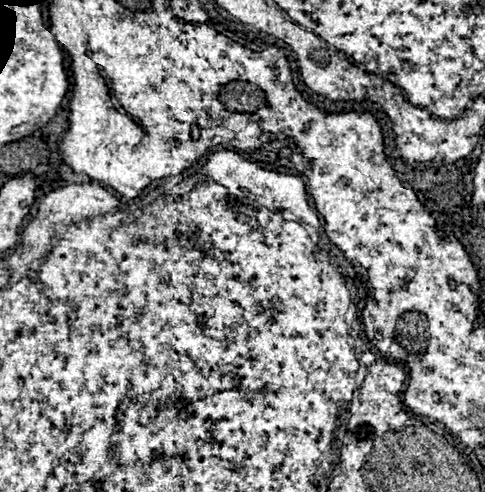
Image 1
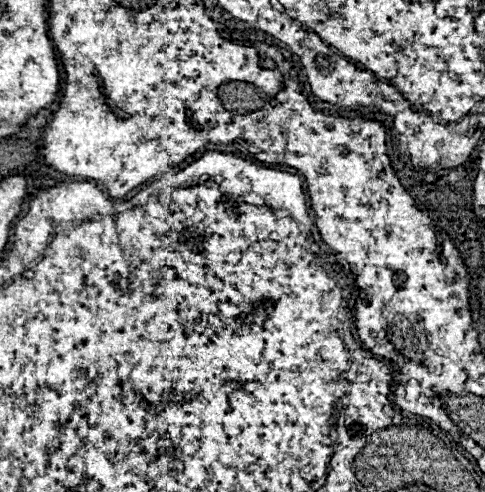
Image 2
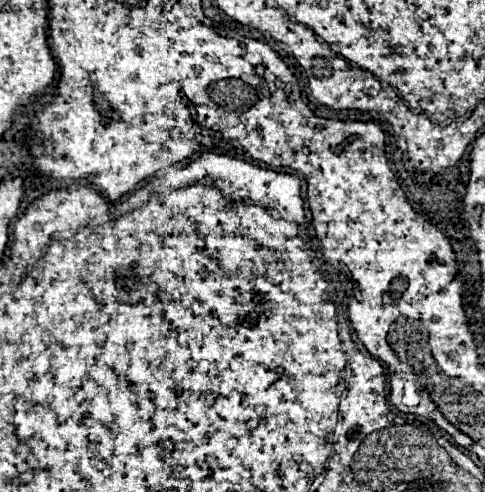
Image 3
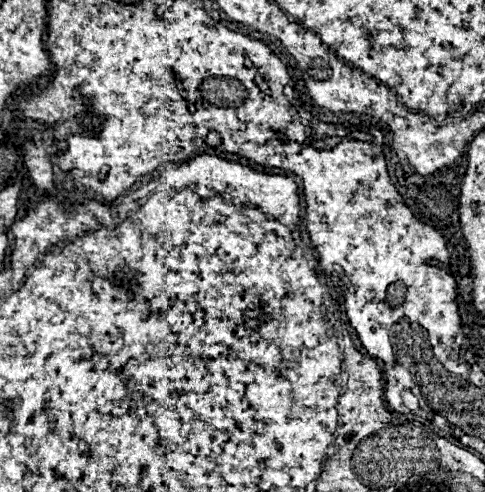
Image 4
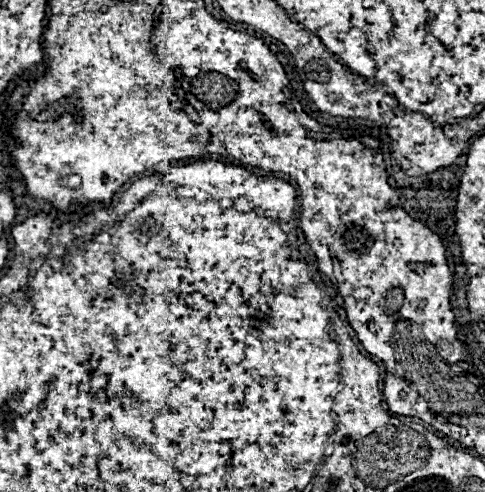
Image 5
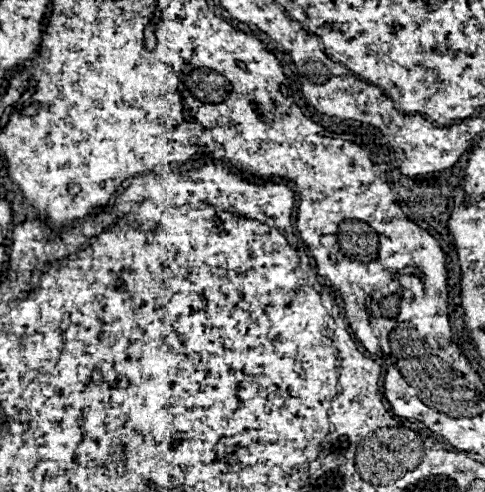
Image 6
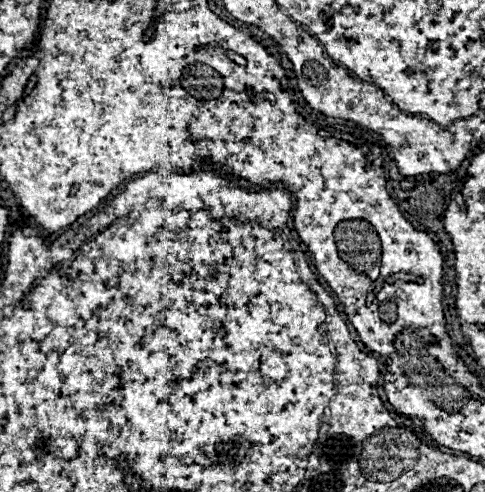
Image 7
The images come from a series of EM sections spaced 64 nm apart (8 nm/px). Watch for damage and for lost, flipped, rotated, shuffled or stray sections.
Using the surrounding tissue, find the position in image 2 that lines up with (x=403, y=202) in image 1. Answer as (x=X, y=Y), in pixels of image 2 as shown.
(x=397, y=199)

